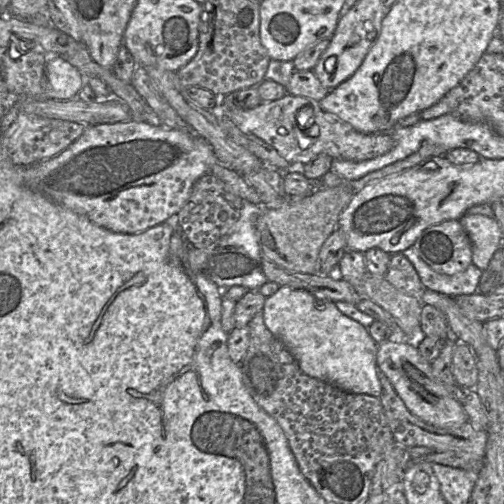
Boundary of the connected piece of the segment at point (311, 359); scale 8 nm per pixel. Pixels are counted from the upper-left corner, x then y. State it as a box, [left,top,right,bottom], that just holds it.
[263,286,381,396]

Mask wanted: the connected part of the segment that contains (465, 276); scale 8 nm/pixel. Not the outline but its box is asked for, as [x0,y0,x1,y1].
[402,246,483,296]

